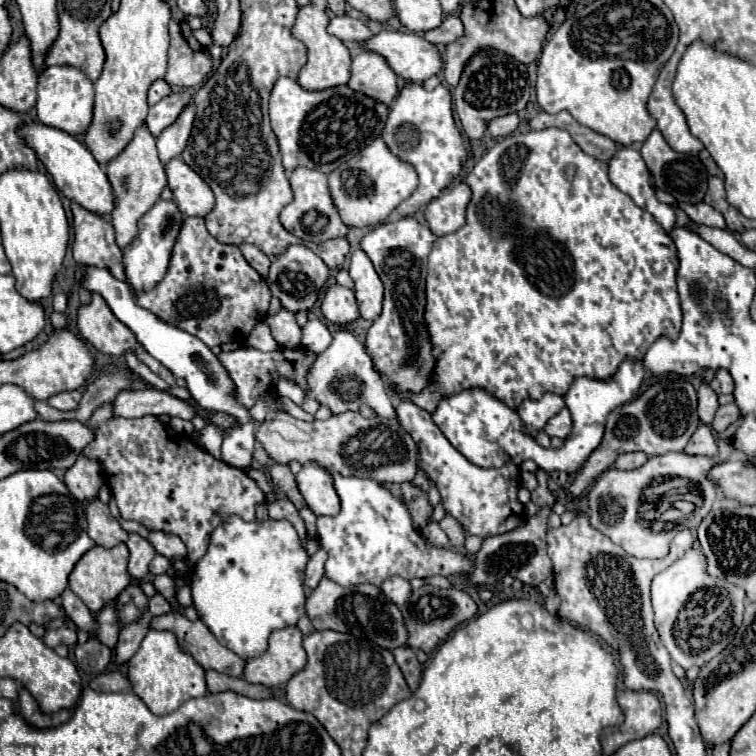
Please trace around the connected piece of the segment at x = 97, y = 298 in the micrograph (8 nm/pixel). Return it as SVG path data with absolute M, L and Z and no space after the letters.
M91 293L91 301L79 305L77 329L87 343L107 355L119 357L137 345L135 335L111 313L99 293Z

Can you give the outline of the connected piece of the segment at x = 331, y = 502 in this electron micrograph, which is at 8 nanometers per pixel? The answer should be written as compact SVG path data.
M317 463L303 465L303 469L297 473L297 485L307 507L317 517L339 513L339 497L333 489L333 479Z

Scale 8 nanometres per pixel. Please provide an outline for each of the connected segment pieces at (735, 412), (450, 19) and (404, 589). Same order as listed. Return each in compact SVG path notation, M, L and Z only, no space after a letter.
M727 403L727 405L721 405L721 407L717 409L711 427L713 427L717 433L721 433L721 431L725 431L731 423L735 423L737 419L739 419L739 409L737 409L737 405L735 405L735 403Z
M447 15L437 29L425 33L425 39L435 45L447 45L447 43L453 43L455 39L459 39L461 35L463 35L463 23L461 23L459 15Z
M403 577L385 579L385 583L381 585L381 593L383 593L389 601L393 601L393 603L397 603L397 605L403 605L403 603L407 603L407 599L409 599L409 595L411 595L411 585L409 585L409 581L403 579Z

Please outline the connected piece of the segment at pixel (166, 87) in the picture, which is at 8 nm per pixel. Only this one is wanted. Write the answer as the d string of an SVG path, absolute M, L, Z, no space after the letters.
M157 79L151 87L149 87L149 97L167 97L171 95L173 89L165 79Z

